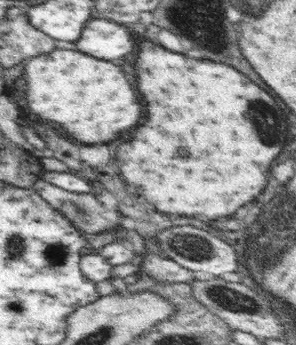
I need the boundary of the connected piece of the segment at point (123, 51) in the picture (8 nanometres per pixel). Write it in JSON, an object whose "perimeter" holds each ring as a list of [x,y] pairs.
{"perimeter":[[[92,18],[83,26],[81,38],[77,42],[57,42],[56,47],[63,50],[81,51],[83,54],[91,54],[91,56],[103,58],[103,60],[117,60],[117,58],[133,54],[137,48],[137,41],[127,25],[119,24],[111,19]]]}

